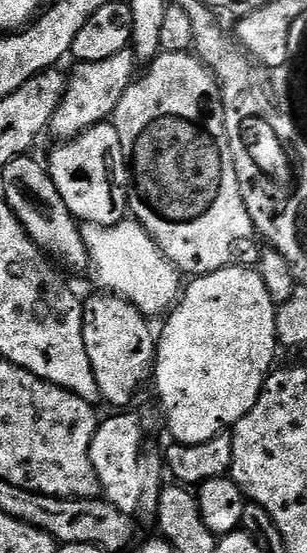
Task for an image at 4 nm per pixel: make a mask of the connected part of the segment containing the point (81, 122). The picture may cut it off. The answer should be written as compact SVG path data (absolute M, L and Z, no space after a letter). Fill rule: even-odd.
M132 49L111 56L111 60L77 62L74 70L68 71L65 94L51 116L48 133L53 133L57 140L78 138L87 128L112 119L123 92L127 92L127 88L135 80L133 64L135 65L135 57Z

